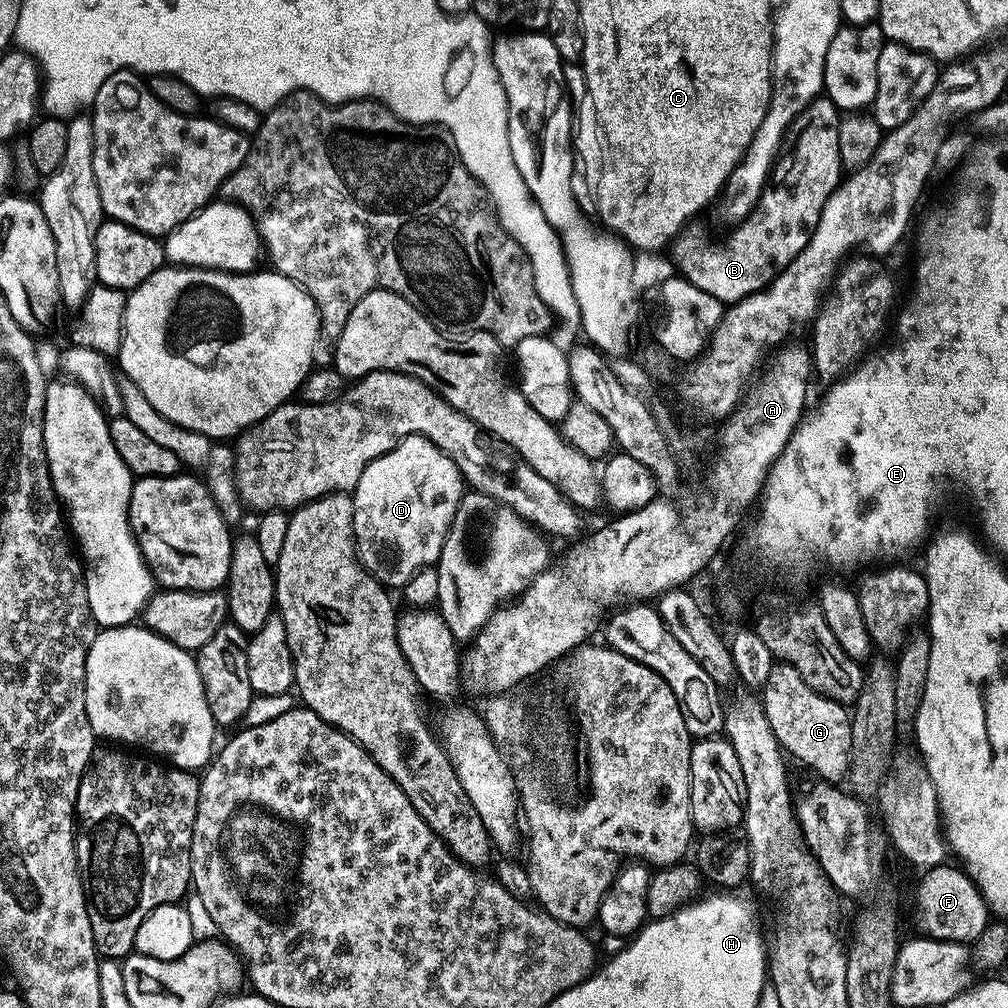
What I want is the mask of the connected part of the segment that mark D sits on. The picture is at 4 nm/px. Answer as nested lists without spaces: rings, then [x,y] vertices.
[[[419,434],[397,439],[394,448],[377,460],[370,461],[366,470],[362,470],[362,478],[358,478],[351,493],[350,536],[354,541],[354,552],[359,563],[389,589],[403,589],[418,569],[435,565],[439,561],[446,534],[465,491],[464,477],[443,448]]]

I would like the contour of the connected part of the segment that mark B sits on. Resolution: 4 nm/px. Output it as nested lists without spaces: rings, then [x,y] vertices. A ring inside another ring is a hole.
[[[827,98],[811,100],[802,110],[802,114],[798,114],[798,118],[794,118],[794,122],[788,127],[786,137],[788,164],[780,162],[774,168],[775,179],[777,176],[778,179],[784,180],[784,184],[775,184],[775,182],[765,184],[756,209],[731,229],[732,233],[729,234],[725,244],[711,244],[704,232],[681,231],[670,244],[672,260],[676,263],[675,271],[680,276],[688,272],[684,277],[685,280],[698,286],[698,290],[706,290],[706,294],[718,298],[725,306],[731,306],[755,292],[763,292],[786,266],[790,266],[790,262],[794,262],[794,258],[798,258],[798,254],[810,242],[827,199],[834,194],[834,190],[841,182],[842,165],[838,154],[838,130],[841,119],[841,109],[836,107],[834,101]]]

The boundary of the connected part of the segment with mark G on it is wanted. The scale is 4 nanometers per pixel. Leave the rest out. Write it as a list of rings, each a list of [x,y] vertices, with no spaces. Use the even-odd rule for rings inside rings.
[[[776,662],[770,670],[763,689],[762,707],[770,722],[770,730],[789,757],[801,760],[817,772],[821,781],[839,785],[849,775],[851,766],[851,715],[843,704],[818,694],[806,682],[794,666]]]

